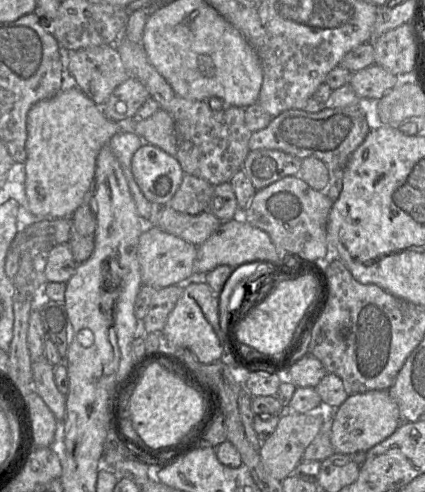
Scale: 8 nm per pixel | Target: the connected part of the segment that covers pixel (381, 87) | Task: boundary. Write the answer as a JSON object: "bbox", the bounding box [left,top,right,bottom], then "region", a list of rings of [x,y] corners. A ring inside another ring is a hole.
{"bbox":[349,64,399,99],"region":[[[373,64],[352,73],[349,84],[360,99],[381,99],[399,84],[399,77]]]}

